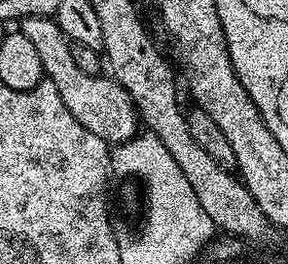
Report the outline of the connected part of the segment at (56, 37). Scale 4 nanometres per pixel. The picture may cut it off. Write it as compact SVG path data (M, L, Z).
M54 16L50 17L24 17L21 21L21 31L33 47L37 47L37 56L41 58L46 80L57 87L61 94L61 103L93 135L108 143L128 141L141 129L141 118L135 107L135 100L115 82L110 75L86 74L78 69L76 60L71 54L71 45L67 37L61 31L61 27L55 22Z

